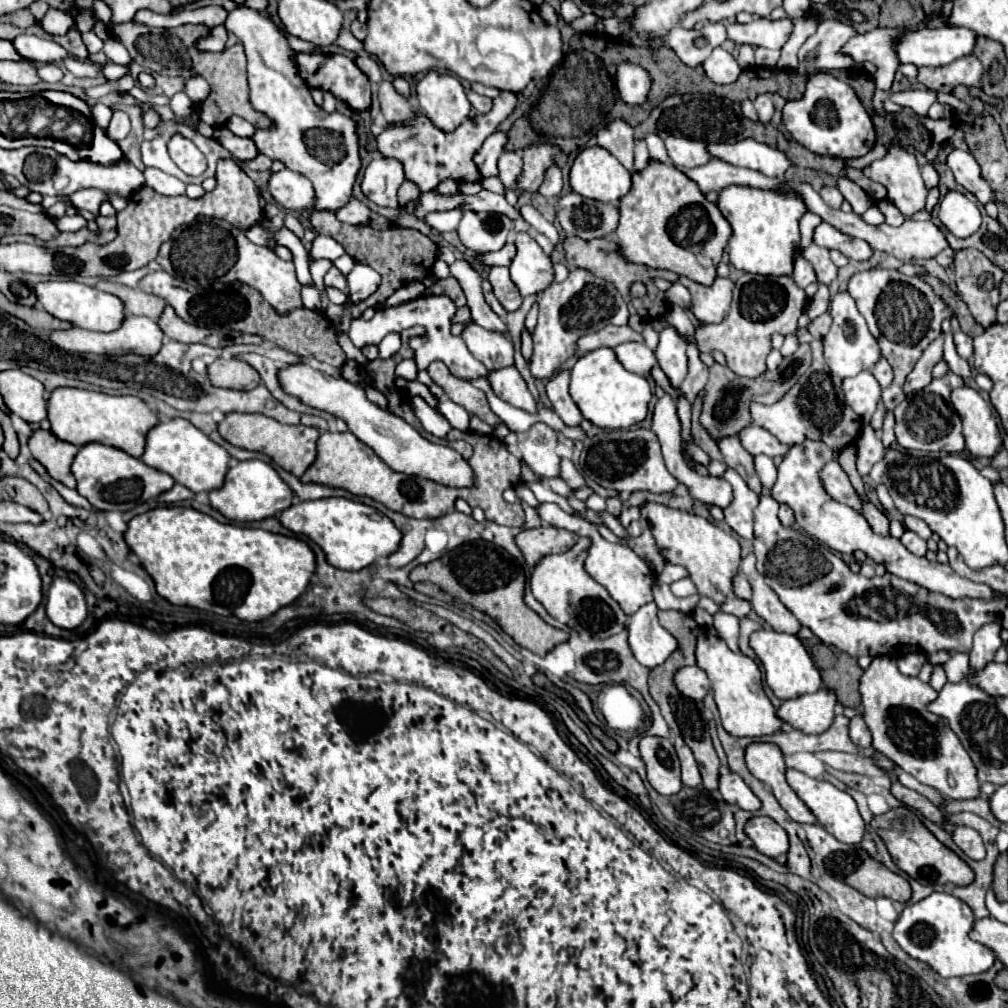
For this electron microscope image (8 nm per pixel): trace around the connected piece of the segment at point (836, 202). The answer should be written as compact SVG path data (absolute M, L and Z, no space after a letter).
M824 186L822 190L820 190L820 196L822 196L822 200L830 206L830 208L840 208L840 204L842 204L842 194L840 194L840 190L838 188L832 188L832 186Z

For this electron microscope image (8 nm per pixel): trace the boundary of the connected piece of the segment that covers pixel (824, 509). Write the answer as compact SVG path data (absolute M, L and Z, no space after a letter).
M806 440L802 444L796 444L790 448L790 452L784 456L782 464L778 466L778 480L772 488L772 496L776 502L788 504L794 512L794 518L798 522L798 526L802 530L806 530L810 536L818 538L820 542L828 544L832 550L842 552L842 554L852 554L856 550L862 550L868 554L868 558L872 558L874 562L880 562L886 566L888 572L906 578L910 582L916 582L932 592L940 592L946 594L950 598L980 598L980 600L998 600L1004 598L1004 594L992 590L988 584L978 584L972 580L966 580L962 576L958 576L950 564L940 564L940 562L930 562L924 556L916 556L912 552L908 552L904 548L904 544L900 544L898 538L894 536L876 536L876 532L872 532L872 526L866 522L866 518L832 500L824 488L822 482L818 478L820 468L834 460L834 452L824 444L824 442L814 442L814 440Z

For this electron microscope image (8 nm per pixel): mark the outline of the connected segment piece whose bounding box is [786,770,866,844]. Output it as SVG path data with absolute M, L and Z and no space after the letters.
M788 770L786 772L788 784L792 786L792 790L804 800L804 804L814 812L814 816L818 818L818 824L822 824L834 838L838 838L844 844L858 844L864 838L866 832L866 824L858 812L856 800L848 794L838 790L834 784L826 782L826 780L814 780L798 770Z

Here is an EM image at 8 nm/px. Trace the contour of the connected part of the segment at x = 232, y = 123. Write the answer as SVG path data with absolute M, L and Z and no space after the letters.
M232 116L228 122L226 122L226 128L230 130L230 132L234 132L236 136L252 136L254 134L254 126L248 122L248 120L244 120L244 118L240 118L240 116Z

